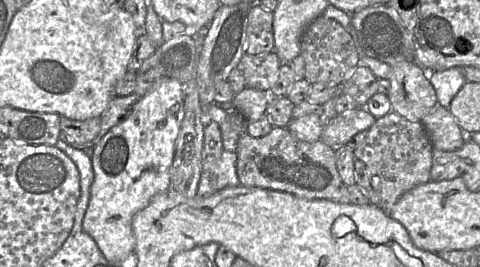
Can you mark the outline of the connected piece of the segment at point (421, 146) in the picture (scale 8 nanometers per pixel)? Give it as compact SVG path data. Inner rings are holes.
M393 111L377 119L367 131L366 138L353 150L356 185L367 194L371 204L389 212L405 192L430 180L433 145L420 121L409 121Z

